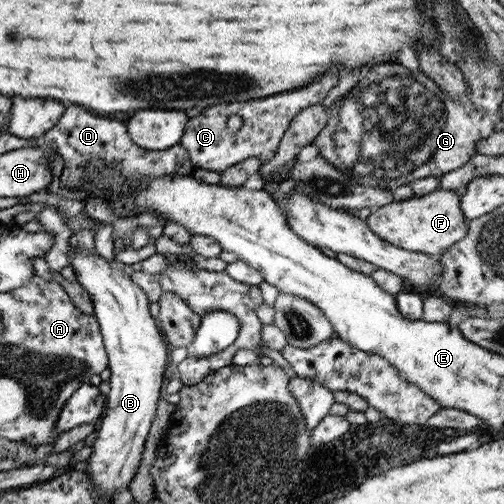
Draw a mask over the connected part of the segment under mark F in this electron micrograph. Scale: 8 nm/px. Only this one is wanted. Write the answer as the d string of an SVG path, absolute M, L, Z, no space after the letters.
M437 188L419 196L392 200L389 204L376 207L364 223L375 236L397 248L437 257L454 242L463 239L467 232L468 223L459 208L459 201L454 190Z

